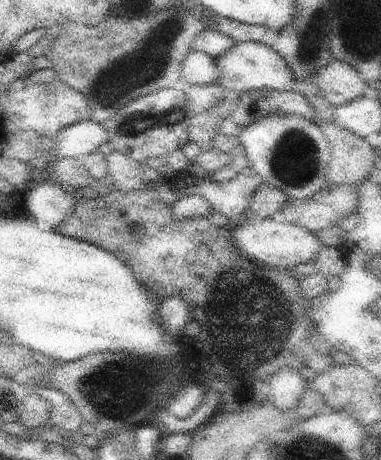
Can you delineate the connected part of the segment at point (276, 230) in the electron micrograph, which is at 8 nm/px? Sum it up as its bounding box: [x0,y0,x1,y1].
[231,217,326,272]

